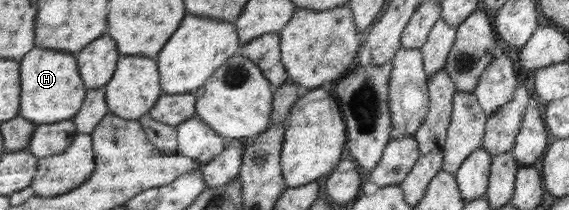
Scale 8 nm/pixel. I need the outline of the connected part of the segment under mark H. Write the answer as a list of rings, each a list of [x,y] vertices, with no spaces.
[[[35,47],[19,60],[19,73],[21,73],[19,115],[37,125],[72,120],[86,102],[88,89],[74,54]]]

